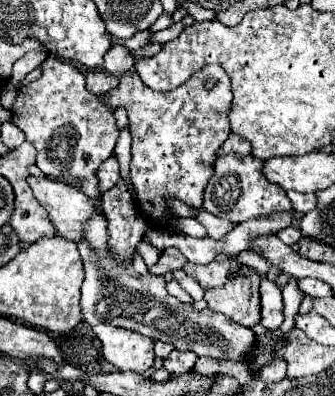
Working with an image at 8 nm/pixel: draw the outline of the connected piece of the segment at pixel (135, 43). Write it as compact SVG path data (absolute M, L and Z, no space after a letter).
M143 31L143 33L137 33L137 35L129 37L129 39L123 39L123 41L121 41L119 37L113 37L113 35L109 35L109 39L113 41L113 45L123 45L123 47L127 47L129 51L137 51L137 49L141 49L141 47L147 43L149 33Z

